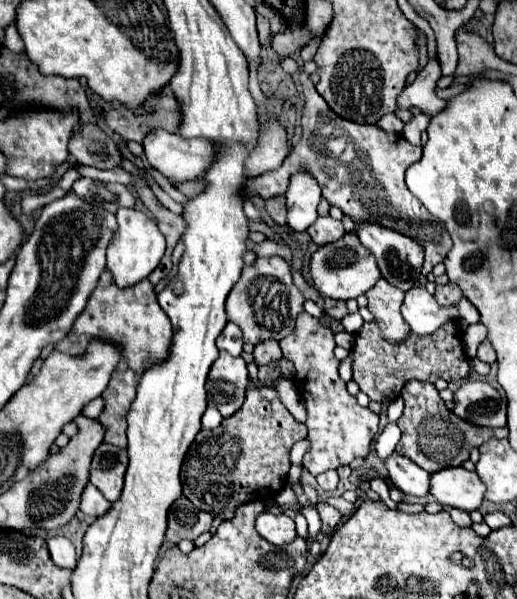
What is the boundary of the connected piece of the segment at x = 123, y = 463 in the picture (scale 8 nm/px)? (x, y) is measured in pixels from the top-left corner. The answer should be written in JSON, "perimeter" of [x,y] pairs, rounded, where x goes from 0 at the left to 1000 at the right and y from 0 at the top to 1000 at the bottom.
{"perimeter":[[[211,740],[188,746],[172,800],[215,840],[226,836],[234,826],[242,786],[246,786],[246,750]]]}

